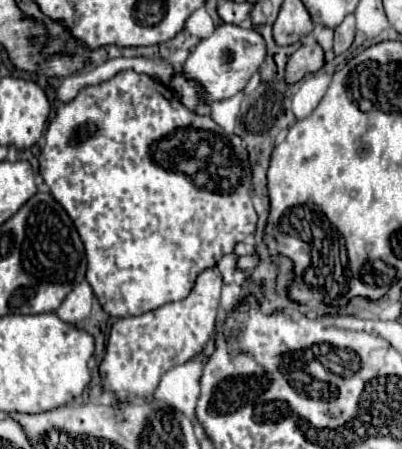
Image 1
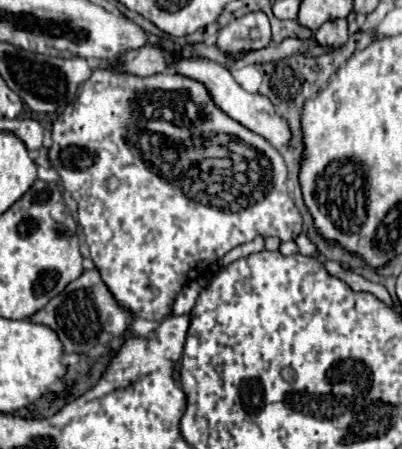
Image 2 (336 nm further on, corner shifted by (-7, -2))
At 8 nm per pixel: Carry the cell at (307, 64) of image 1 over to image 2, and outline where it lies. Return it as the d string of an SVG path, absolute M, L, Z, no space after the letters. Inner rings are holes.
M346 19L328 21L314 33L314 37L320 45L332 45L338 49L348 41L348 21Z

